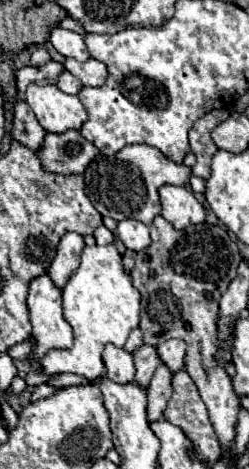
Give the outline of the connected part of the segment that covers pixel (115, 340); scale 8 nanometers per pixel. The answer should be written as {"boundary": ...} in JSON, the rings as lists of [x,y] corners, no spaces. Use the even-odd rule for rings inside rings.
{"boundary":[[[112,244],[86,246],[80,256],[80,264],[62,290],[64,294],[64,318],[74,330],[74,346],[64,350],[48,350],[40,360],[44,374],[74,372],[88,380],[96,380],[104,374],[102,350],[106,344],[124,346],[130,330],[140,322],[140,296],[132,286],[130,276],[122,268],[122,256]]]}

